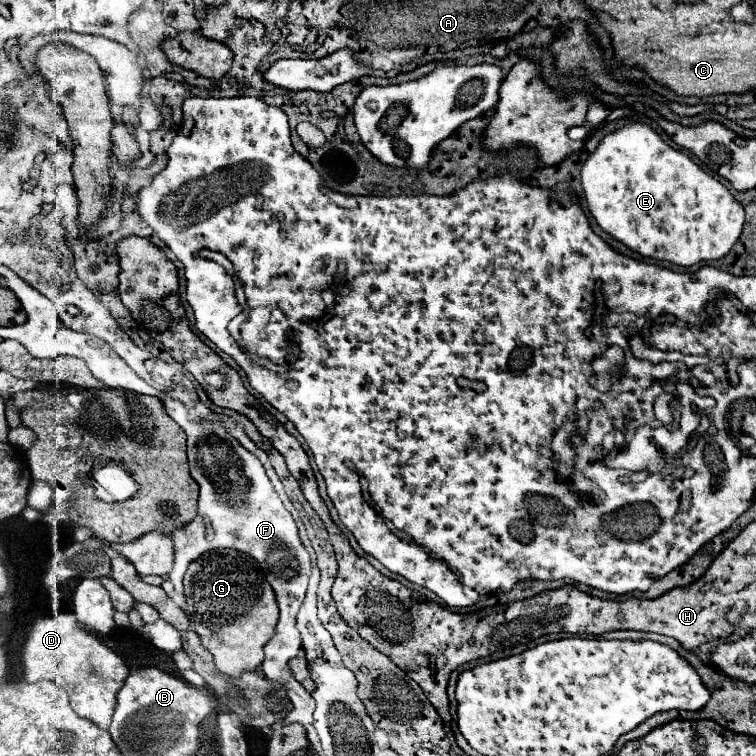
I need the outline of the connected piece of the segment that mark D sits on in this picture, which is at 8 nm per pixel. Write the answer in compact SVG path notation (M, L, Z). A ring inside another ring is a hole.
M59 612L49 618L39 618L31 624L23 646L23 674L25 682L53 680L71 698L71 708L81 718L91 720L107 730L111 724L115 696L129 676L125 662L109 650L95 634L85 630L73 612Z

